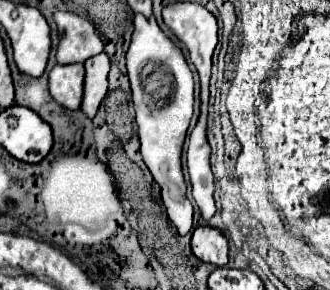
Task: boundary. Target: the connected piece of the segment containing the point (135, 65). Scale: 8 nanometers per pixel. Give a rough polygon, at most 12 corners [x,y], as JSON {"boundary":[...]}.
{"boundary":[[134,16],[126,68],[140,152],[180,236],[194,80],[154,16]]}

